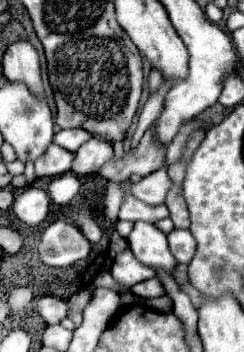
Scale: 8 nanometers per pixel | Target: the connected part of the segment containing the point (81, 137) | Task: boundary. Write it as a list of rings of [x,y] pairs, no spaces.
[[[62,129],[54,135],[54,143],[58,143],[64,149],[70,149],[70,151],[78,151],[78,147],[86,139],[90,139],[90,133],[84,129]]]

